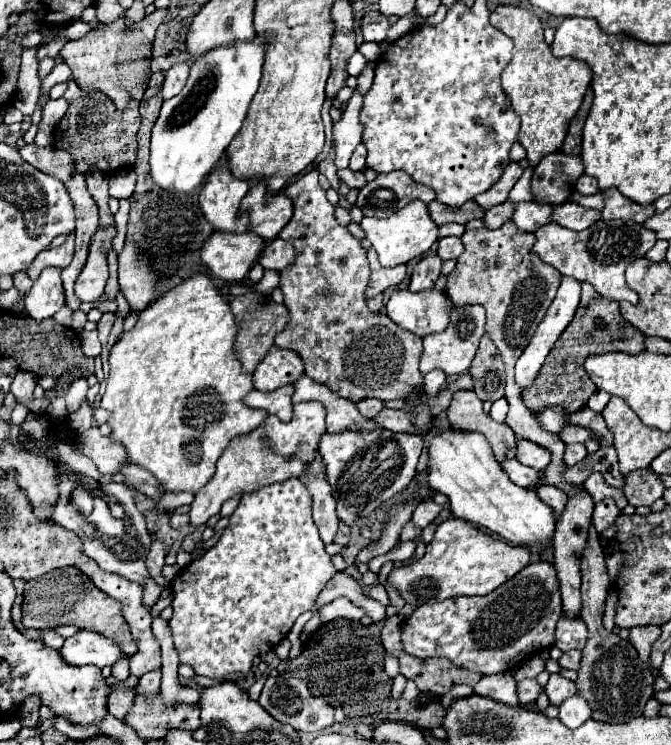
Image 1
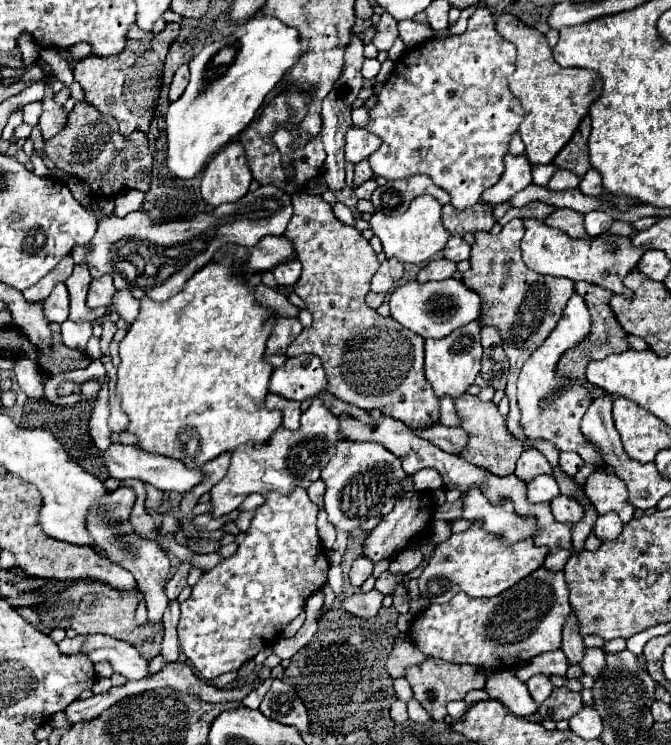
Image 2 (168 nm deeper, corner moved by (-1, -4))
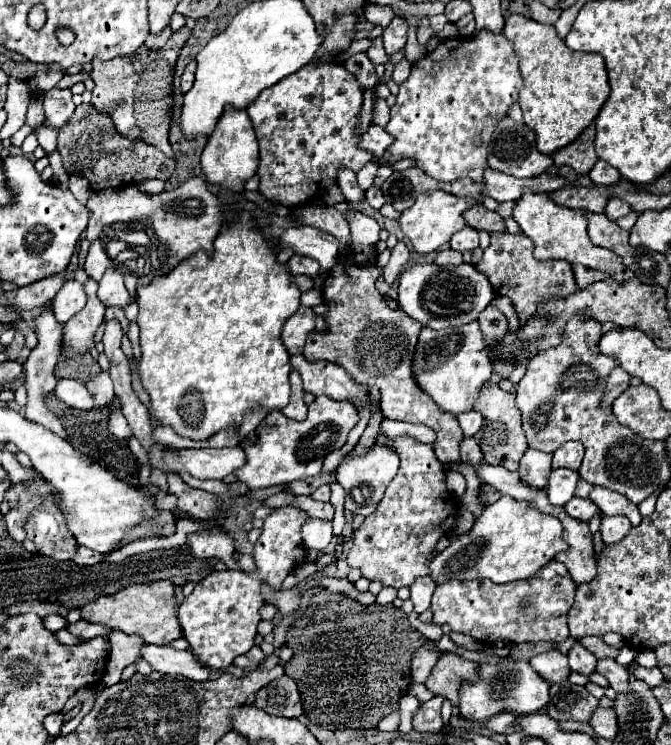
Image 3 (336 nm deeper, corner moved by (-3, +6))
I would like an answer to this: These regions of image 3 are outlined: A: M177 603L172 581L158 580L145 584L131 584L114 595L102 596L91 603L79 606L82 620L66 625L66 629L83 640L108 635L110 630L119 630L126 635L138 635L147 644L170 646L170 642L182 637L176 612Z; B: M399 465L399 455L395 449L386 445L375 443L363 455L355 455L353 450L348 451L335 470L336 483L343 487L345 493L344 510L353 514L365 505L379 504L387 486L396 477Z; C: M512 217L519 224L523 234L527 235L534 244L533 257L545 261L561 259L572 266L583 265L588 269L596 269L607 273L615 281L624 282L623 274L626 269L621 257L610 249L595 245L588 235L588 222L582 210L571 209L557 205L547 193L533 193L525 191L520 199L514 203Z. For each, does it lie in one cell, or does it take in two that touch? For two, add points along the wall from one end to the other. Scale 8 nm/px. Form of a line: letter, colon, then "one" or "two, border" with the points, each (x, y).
A: two, border (82, 620), (102, 624), (110, 629)
B: one
C: one

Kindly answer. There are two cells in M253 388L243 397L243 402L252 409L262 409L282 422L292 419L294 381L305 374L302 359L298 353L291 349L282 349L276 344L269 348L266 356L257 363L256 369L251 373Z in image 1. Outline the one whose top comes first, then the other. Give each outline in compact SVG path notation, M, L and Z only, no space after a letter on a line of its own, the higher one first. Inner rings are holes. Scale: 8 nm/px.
M276 344L269 348L266 356L257 363L251 373L253 388L258 391L274 391L283 385L294 384L305 374L302 359L291 349L282 349Z
M293 384L283 385L274 391L258 391L254 388L243 397L243 402L252 409L262 409L282 422L292 419Z

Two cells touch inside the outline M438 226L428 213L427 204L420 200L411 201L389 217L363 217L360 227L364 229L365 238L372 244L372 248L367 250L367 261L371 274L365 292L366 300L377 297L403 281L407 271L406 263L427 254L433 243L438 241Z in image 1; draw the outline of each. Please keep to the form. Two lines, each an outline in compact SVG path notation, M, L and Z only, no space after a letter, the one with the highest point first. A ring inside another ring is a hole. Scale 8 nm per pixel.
M420 200L411 201L403 209L392 213L389 217L363 217L360 221L360 227L366 234L365 238L372 244L379 264L384 268L406 264L412 259L421 258L427 254L433 243L438 241L438 226L428 213L427 204Z
M373 248L367 250L367 261L369 263L371 274L368 288L366 288L365 298L373 299L384 293L391 287L396 287L403 281L406 275L406 264L395 265L395 267L384 268L380 266L377 259L377 253Z

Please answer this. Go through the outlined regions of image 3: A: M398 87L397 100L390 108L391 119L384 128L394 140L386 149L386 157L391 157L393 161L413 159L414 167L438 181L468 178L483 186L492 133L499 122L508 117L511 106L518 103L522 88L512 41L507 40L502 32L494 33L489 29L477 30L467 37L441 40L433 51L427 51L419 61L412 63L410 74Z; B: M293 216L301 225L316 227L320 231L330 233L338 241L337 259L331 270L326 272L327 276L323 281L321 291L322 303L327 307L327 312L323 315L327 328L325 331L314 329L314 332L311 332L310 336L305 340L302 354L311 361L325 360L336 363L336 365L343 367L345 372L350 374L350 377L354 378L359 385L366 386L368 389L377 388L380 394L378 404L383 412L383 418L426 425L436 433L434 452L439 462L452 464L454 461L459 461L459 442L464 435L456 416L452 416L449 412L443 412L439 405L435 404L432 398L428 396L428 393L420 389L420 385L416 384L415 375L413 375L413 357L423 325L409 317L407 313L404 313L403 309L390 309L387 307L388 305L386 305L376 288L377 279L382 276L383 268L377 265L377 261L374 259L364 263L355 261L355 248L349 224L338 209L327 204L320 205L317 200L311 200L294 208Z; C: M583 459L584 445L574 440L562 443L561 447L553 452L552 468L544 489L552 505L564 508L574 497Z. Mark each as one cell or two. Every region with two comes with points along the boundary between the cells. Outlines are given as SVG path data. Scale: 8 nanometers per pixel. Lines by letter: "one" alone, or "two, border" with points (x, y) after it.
A: one
B: one
C: two, border (552, 468), (566, 467), (580, 471)

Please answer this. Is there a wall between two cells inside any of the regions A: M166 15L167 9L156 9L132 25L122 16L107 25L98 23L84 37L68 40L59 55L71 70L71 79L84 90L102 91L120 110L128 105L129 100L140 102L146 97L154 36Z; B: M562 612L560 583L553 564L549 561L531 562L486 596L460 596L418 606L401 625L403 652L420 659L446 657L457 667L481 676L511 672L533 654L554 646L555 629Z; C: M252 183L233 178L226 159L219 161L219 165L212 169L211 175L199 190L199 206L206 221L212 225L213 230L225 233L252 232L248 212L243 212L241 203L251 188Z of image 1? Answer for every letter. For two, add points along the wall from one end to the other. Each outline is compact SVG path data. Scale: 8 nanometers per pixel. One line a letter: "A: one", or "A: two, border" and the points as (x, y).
A: one
B: one
C: one

